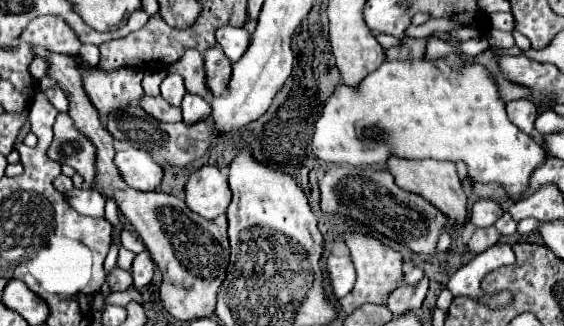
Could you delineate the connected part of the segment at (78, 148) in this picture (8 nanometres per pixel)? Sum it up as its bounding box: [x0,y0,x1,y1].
[48,113,96,187]

